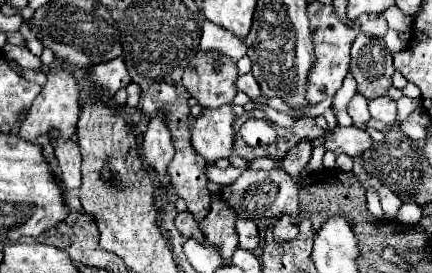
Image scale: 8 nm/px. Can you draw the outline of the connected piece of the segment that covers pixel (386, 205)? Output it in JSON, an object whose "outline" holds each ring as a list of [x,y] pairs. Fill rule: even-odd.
{"outline":[[[381,186],[379,188],[379,198],[381,198],[381,208],[385,212],[387,218],[395,218],[397,212],[399,212],[399,206],[403,204],[387,186]]]}

